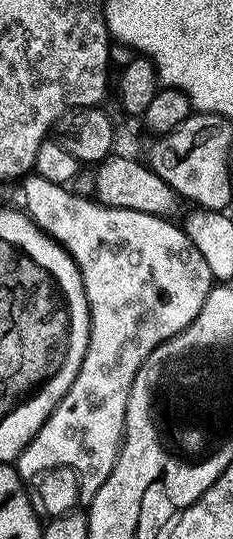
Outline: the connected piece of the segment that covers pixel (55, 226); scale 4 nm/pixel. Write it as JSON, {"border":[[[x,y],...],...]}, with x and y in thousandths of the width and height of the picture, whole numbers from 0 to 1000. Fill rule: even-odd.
{"border":[[[159,327],[116,328],[94,341],[94,360],[112,365],[107,395],[129,399],[146,414],[206,440],[253,449],[318,477],[318,486],[352,512],[378,571],[386,573],[386,631],[361,668],[343,675],[343,690],[326,698],[326,705],[309,705],[292,727],[249,744],[240,757],[206,772],[206,779],[189,779],[189,787],[163,796],[155,809],[99,831],[94,840],[69,852],[73,876],[94,885],[94,896],[112,900],[112,907],[129,911],[129,931],[150,946],[197,957],[245,957],[288,954],[300,948],[330,948],[339,942],[382,941],[386,929],[403,926],[429,905],[429,898],[446,898],[446,891],[464,891],[464,883],[506,852],[506,839],[524,831],[524,816],[541,803],[541,759],[558,740],[558,722],[584,705],[584,690],[618,675],[627,662],[691,635],[712,635],[738,623],[755,623],[790,609],[807,609],[807,601],[824,601],[824,594],[841,594],[841,586],[858,586],[858,571],[876,571],[876,557],[893,557],[927,519],[910,512],[893,482],[876,482],[876,475],[858,475],[841,453],[824,453],[824,445],[807,445],[794,425],[777,417],[751,416],[734,406],[674,404],[665,397],[584,393],[549,386],[451,382],[442,375],[425,375],[399,365],[386,365],[391,369],[348,367],[343,362],[313,360],[313,351],[245,345]]]}

